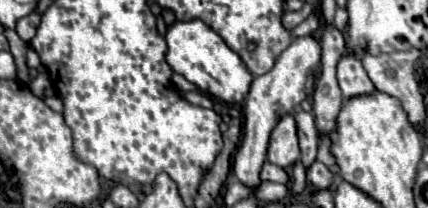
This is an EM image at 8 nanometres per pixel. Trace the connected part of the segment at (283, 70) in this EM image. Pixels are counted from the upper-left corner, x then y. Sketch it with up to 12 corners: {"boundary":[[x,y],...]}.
{"boundary":[[300,36],[246,94],[234,174],[260,184],[272,128],[314,92],[320,42]]}

